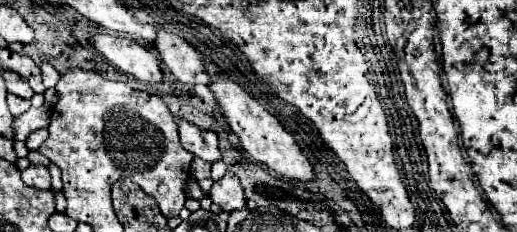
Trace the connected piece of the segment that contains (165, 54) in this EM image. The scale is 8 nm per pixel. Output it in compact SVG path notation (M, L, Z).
M160 29L156 33L154 49L158 51L162 63L172 71L172 75L178 81L188 85L194 83L208 85L208 75L204 73L206 63L198 57L196 49L190 43L186 43L182 37Z

